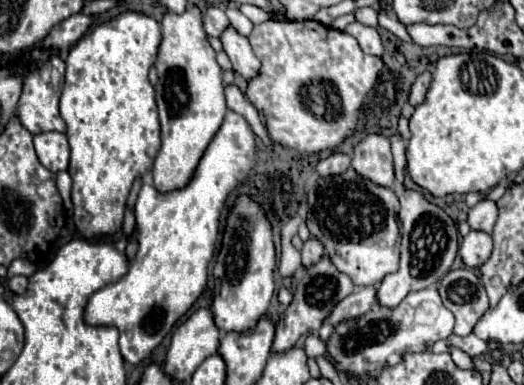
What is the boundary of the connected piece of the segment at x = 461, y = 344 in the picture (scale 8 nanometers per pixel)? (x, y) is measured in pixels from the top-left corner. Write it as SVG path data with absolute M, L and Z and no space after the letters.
M470 333L470 335L466 335L466 337L450 335L450 337L446 339L446 343L448 343L448 347L456 347L456 349L460 349L460 351L468 353L470 357L478 357L478 355L484 355L484 353L486 353L486 349L488 349L486 341L478 339L474 333Z

